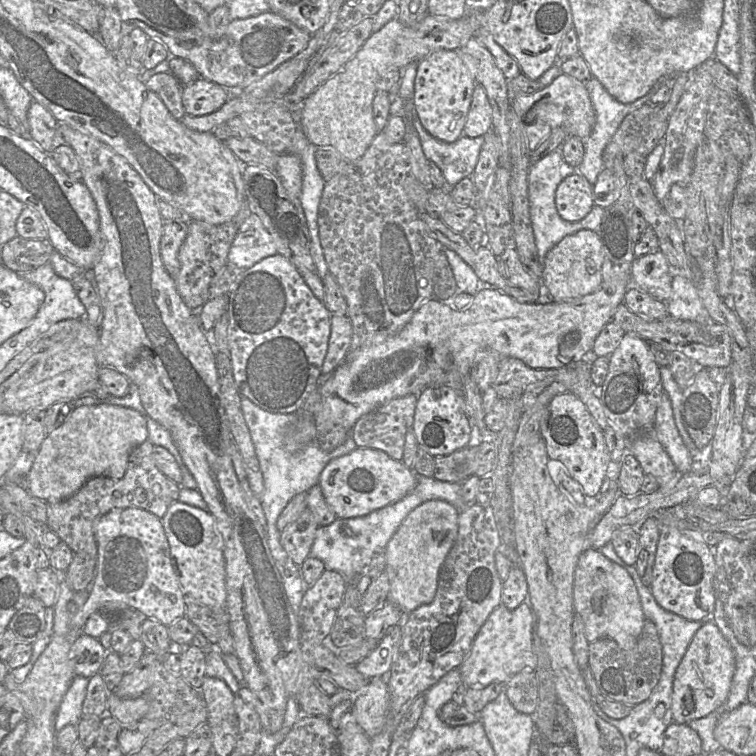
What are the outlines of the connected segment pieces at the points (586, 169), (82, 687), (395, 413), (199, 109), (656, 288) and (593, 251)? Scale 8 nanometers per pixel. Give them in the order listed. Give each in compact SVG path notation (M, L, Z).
M676 75L666 77L656 83L651 90L643 97L637 99L636 101L623 104L617 101L613 96L611 96L608 91L604 88L604 86L595 78L592 77L587 83L586 87L589 93L589 97L591 99L595 115L596 121L593 127L591 134L584 140L584 158L581 164L577 168L577 172L584 176L591 185L596 183L598 175L603 171L605 168L602 154L606 147L606 145L611 140L612 136L617 131L618 127L620 126L623 119L631 112L637 110L641 106L645 105L649 102L651 96L658 90L660 85L664 82L670 82L675 79Z
M78 675L74 677L56 714L56 732L66 725L77 725L83 717L82 706L87 693L88 683L89 678Z
M417 395L396 398L362 416L350 431L350 437L359 448L385 452L392 459L402 461L406 434L413 427Z
M203 78L185 85L182 103L185 113L190 116L202 116L220 109L230 98L228 90L221 85Z
M660 251L636 258L632 264L632 284L663 303L671 298L673 277L668 260Z
M580 230L564 237L548 252L544 263L542 286L545 286L554 302L580 299L601 288L603 261L603 245L598 233Z

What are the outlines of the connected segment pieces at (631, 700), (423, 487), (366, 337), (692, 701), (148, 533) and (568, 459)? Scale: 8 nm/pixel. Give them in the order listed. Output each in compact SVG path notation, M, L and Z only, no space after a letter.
M645 618L642 633L636 646L629 651L621 649L609 638L589 643L589 668L596 680L600 694L624 704L635 706L645 701L653 692L662 671L662 645L655 624Z
M413 471L417 484L415 488L407 494L401 500L375 510L368 515L363 517L354 517L347 519L336 519L332 524L327 526L319 526L316 531L316 536L314 543L311 547L309 557L317 558L321 560L326 570L333 570L340 573L347 583L355 583L357 588L357 583L359 581L359 577L364 575L364 571L367 566L371 563L372 559L380 553L385 553L386 546L392 536L395 534L399 526L402 524L404 519L408 516L408 514L413 511L416 507L421 505L422 503L430 500L441 500L446 501L452 504L458 511L459 515L461 512L467 509L467 504L464 502L461 495L461 483L450 483L445 481L439 481L434 477L425 477Z
M378 132L364 155L355 162L349 162L334 177L326 182L318 209L319 237L329 272L338 282L347 303L347 316L352 324L350 352L374 342L382 342L398 334L408 325L414 314L424 303L433 299L434 273L437 255L443 250L427 225L420 219L419 212L408 196L408 186L414 184L415 176L410 162L410 150L404 142L389 142L384 132Z
M708 619L695 633L676 669L672 692L672 719L678 724L703 718L726 702L736 668L733 649L716 624Z
M139 508L113 509L95 527L98 547L97 573L90 596L71 620L71 629L82 631L90 615L107 602L121 602L146 618L165 626L185 617L186 603L173 569L164 528L154 514Z
M572 393L557 395L544 408L540 434L546 444L549 459L562 462L570 476L581 485L586 496L597 495L611 459L605 445L604 431L586 404Z

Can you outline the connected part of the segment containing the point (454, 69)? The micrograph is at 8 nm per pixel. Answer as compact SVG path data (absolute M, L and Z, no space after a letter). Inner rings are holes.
M439 50L417 63L413 104L415 115L424 129L435 139L454 143L463 134L477 83L458 51Z

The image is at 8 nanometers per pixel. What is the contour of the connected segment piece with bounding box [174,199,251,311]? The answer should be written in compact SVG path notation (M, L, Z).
M245 199L244 206L237 216L226 223L213 225L202 221L189 220L188 232L178 253L180 270L174 279L181 299L191 310L199 311L209 300L210 284L214 276L227 265L228 252L238 233L239 226L250 214Z

